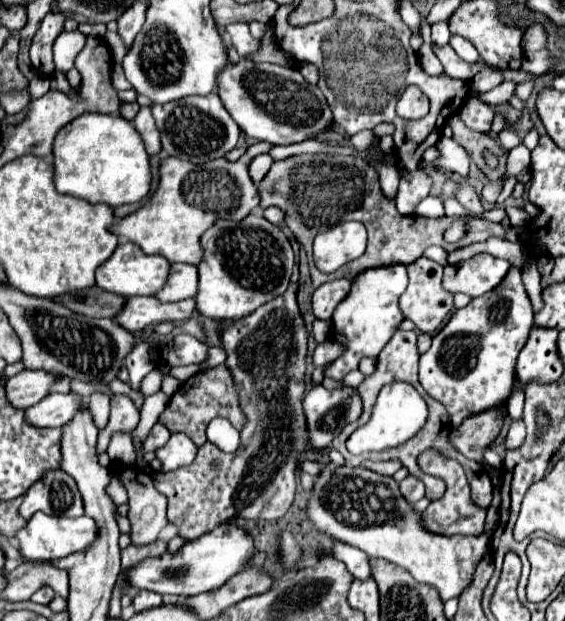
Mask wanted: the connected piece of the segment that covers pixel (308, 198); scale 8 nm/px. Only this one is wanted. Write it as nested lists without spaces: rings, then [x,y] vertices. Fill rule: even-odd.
[[[299,154],[291,156],[281,162],[273,162],[271,170],[267,176],[261,180],[257,186],[259,190],[259,206],[269,208],[277,206],[285,214],[285,222],[289,230],[295,234],[295,238],[305,246],[307,256],[309,256],[309,268],[311,268],[311,280],[313,286],[319,288],[325,282],[337,280],[337,278],[347,278],[353,280],[357,274],[369,268],[379,268],[379,266],[389,266],[389,264],[411,264],[421,256],[421,252],[427,246],[441,246],[447,252],[453,252],[458,248],[463,248],[473,242],[483,242],[489,236],[501,236],[511,242],[519,242],[523,238],[523,228],[505,228],[501,224],[493,224],[487,220],[477,220],[477,218],[467,218],[469,224],[469,234],[455,244],[445,242],[443,234],[449,228],[449,224],[455,218],[443,216],[443,218],[421,218],[421,216],[403,216],[397,212],[395,202],[385,198],[381,188],[379,188],[379,174],[375,172],[373,166],[369,166],[365,160],[357,156],[333,156],[333,154]],[[343,220],[359,220],[365,224],[369,242],[365,254],[351,264],[345,264],[339,272],[333,274],[323,274],[315,268],[313,262],[313,238],[327,230],[333,228],[335,224]]]

